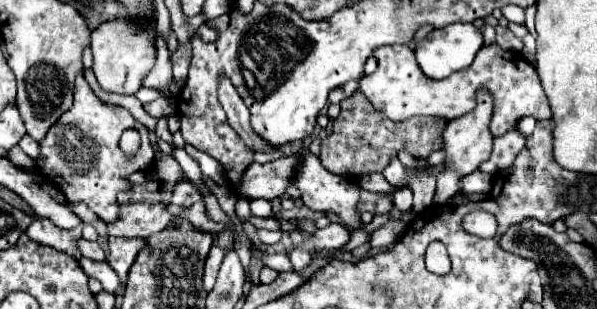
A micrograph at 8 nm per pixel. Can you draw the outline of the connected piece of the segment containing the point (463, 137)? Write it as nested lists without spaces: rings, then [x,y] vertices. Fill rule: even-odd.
[[[480,88],[476,92],[476,102],[478,104],[476,104],[476,108],[472,112],[450,120],[446,130],[444,130],[444,150],[446,150],[448,168],[446,168],[444,174],[438,174],[440,204],[446,204],[456,192],[460,192],[460,188],[458,188],[458,178],[460,176],[474,172],[480,166],[480,162],[490,158],[494,136],[492,136],[488,126],[490,126],[490,118],[492,118],[492,112],[494,112],[494,96],[486,88]]]

